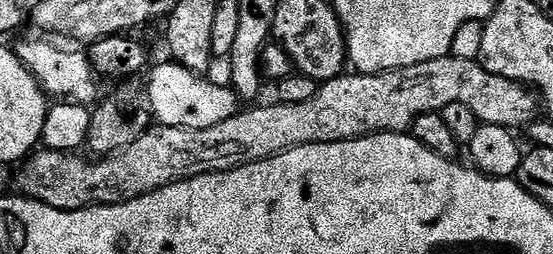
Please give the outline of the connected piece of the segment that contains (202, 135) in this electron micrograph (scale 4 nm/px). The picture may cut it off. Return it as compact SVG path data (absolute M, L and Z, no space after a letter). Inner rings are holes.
M448 54L436 60L421 62L417 66L405 66L392 72L344 74L335 80L322 81L317 94L313 94L313 98L305 102L292 104L272 102L264 108L251 106L248 107L251 108L248 112L240 110L233 118L225 118L225 122L217 122L217 126L209 126L205 130L152 126L145 134L141 134L141 138L137 138L137 142L133 142L133 146L115 153L114 156L91 159L74 152L39 150L22 161L23 169L17 172L17 188L19 184L18 191L31 200L40 200L66 212L97 204L121 204L124 200L144 196L157 191L158 188L182 180L191 180L194 176L204 176L210 172L228 172L239 168L242 164L267 160L297 146L345 142L362 136L372 136L378 132L410 133L411 125L417 118L421 118L421 114L441 113L443 108L454 103L464 103L465 106L469 106L479 122L492 128L520 130L519 128L524 127L523 129L526 129L537 116L535 100L537 104L536 93L528 85L506 80L497 74L489 74L478 59Z

